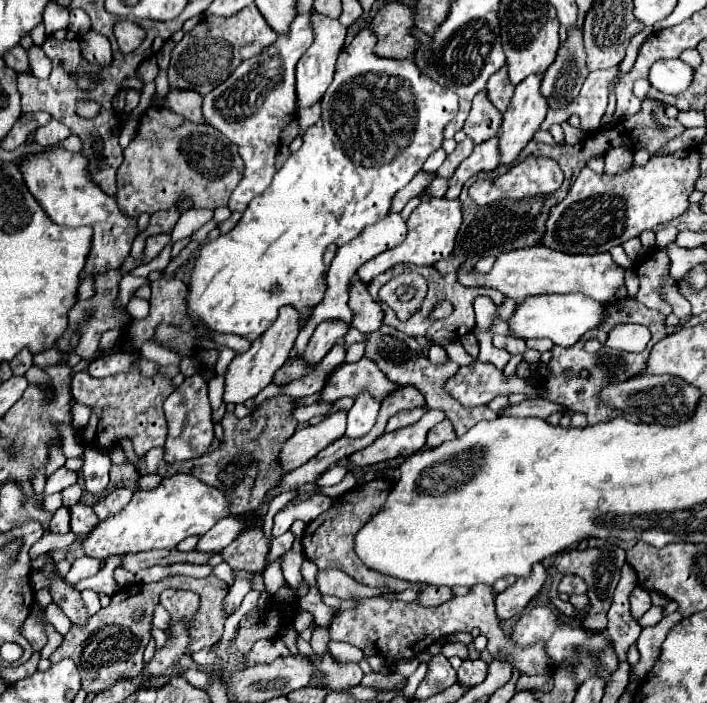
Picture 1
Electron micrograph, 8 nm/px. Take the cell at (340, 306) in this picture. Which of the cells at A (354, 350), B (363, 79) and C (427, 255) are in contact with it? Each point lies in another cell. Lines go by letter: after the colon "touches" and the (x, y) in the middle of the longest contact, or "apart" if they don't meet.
A: apart
B: touches (365, 229)
C: touches (386, 250)

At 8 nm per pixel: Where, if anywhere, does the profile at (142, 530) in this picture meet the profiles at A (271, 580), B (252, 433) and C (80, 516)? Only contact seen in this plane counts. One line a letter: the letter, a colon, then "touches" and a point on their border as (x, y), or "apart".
A: apart
B: touches (206, 484)
C: touches (89, 531)

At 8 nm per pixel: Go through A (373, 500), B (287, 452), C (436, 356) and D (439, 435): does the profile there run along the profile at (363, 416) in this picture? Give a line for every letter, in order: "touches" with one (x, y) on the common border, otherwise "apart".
A: apart
B: touches (346, 423)
C: apart
D: apart

